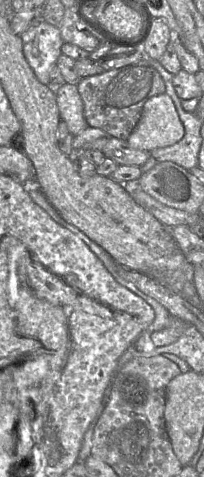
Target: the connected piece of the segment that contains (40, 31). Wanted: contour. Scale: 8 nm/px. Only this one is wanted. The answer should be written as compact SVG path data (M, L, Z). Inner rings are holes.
M44 20L23 32L23 53L38 80L50 85L50 71L56 64L64 41L60 29Z

